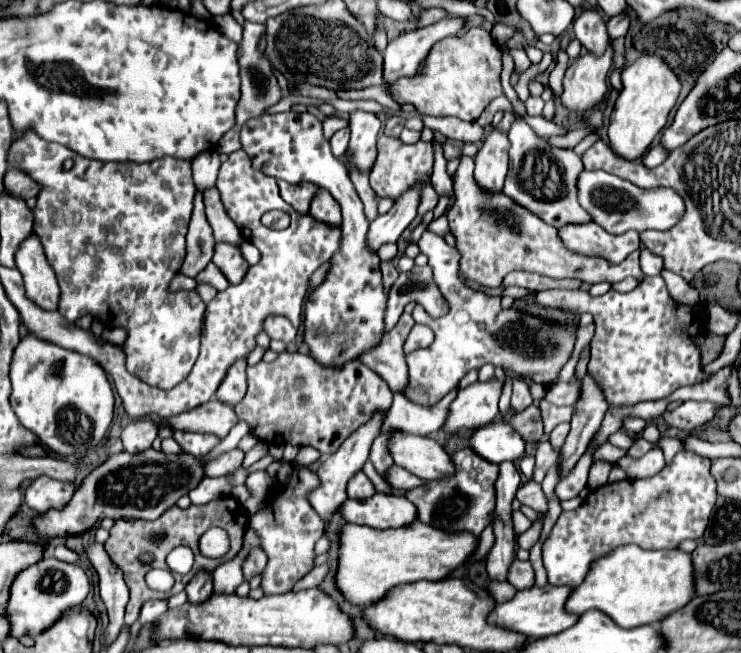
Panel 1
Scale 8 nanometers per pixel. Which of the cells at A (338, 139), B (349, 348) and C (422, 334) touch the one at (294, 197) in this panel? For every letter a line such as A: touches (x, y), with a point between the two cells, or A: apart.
A: apart
B: touches (300, 182)
C: apart

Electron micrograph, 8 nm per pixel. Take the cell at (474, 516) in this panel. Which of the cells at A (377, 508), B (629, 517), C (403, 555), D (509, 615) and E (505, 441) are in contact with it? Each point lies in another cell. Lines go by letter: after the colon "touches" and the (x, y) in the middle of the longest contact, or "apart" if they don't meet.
A: touches (414, 505)
B: apart
C: touches (447, 530)
D: apart
E: touches (482, 456)

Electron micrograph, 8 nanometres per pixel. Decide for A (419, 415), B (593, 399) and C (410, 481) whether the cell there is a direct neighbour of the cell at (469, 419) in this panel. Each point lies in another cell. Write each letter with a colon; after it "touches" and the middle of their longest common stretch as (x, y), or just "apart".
A: touches (448, 410)
B: apart
C: apart

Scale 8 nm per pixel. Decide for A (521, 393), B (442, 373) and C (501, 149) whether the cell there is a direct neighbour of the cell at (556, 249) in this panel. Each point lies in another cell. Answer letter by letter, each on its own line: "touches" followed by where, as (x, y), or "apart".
A: apart
B: touches (458, 252)
C: touches (478, 184)

